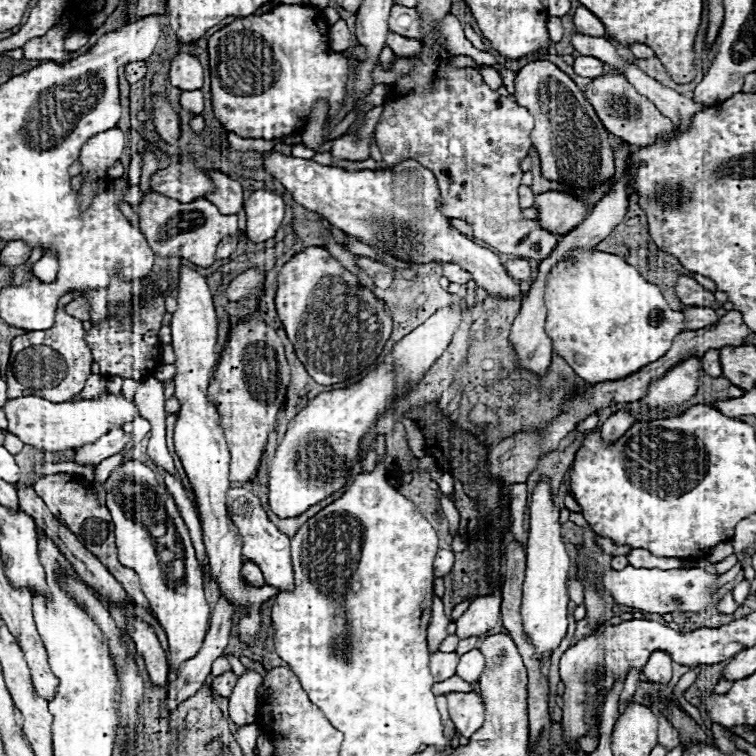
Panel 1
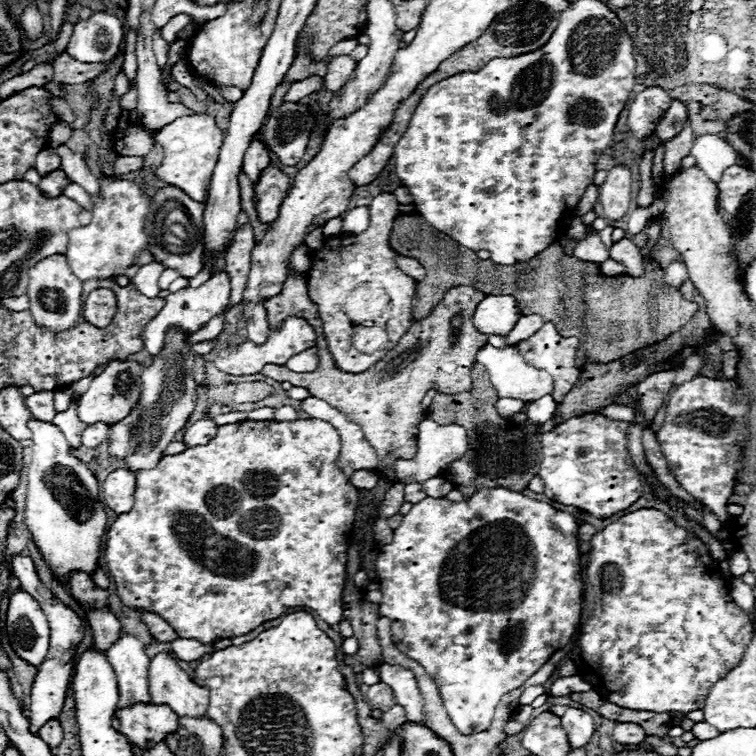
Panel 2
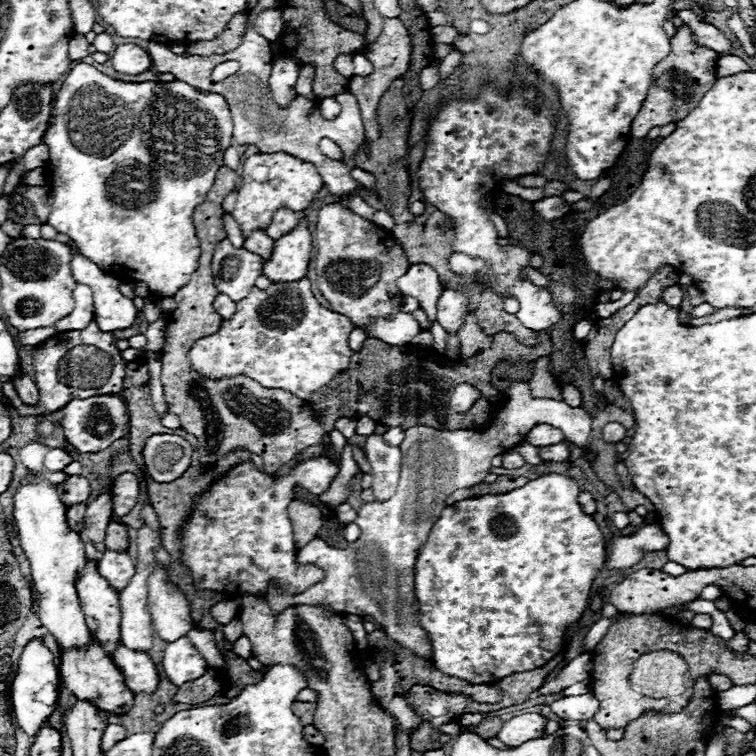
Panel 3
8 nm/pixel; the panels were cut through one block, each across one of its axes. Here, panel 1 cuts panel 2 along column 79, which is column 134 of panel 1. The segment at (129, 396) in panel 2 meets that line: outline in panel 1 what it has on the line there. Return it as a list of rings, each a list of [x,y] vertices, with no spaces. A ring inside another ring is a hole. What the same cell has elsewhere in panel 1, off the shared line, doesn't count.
[[[104,392],[98,400],[68,400],[68,402],[48,402],[38,396],[22,396],[8,400],[4,406],[8,418],[8,432],[18,436],[24,444],[36,446],[44,452],[62,452],[90,444],[98,436],[106,434],[112,426],[122,426],[138,416],[138,408],[132,400],[126,400],[122,394]]]

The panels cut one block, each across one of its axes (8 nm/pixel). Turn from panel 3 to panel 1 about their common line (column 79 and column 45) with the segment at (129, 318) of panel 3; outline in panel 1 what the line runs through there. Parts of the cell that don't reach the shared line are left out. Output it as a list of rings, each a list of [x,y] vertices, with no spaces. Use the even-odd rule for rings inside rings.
[[[46,252],[46,254],[34,264],[34,272],[36,272],[36,276],[38,276],[42,282],[46,282],[46,284],[54,282],[54,280],[56,280],[56,272],[58,272],[58,258],[56,258],[56,254],[54,254],[54,252]]]

